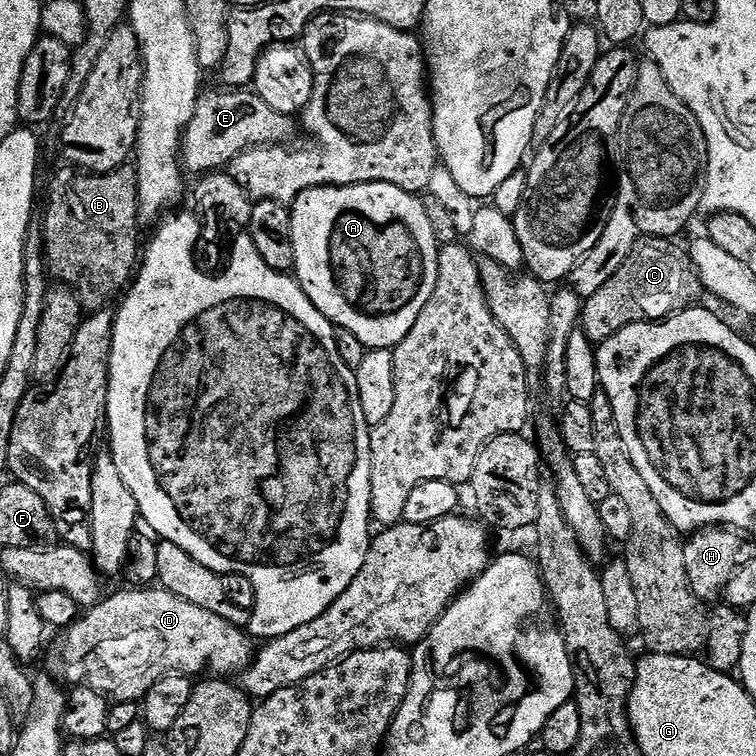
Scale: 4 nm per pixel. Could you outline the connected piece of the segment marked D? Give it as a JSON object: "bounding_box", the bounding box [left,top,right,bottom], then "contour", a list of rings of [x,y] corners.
{"bounding_box":[60,586,254,701],"contour":[[[132,586],[129,592],[105,595],[100,603],[87,609],[71,625],[63,629],[60,660],[64,663],[64,676],[72,686],[87,686],[113,701],[139,701],[160,676],[183,674],[193,678],[202,674],[224,674],[248,667],[254,659],[253,637],[239,623],[212,613],[202,606],[176,597],[161,586]]]}

